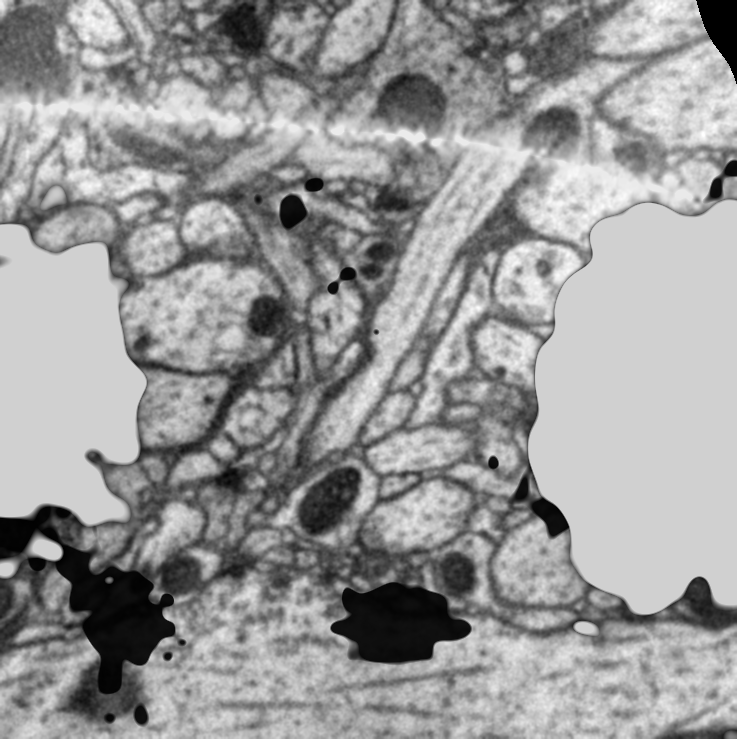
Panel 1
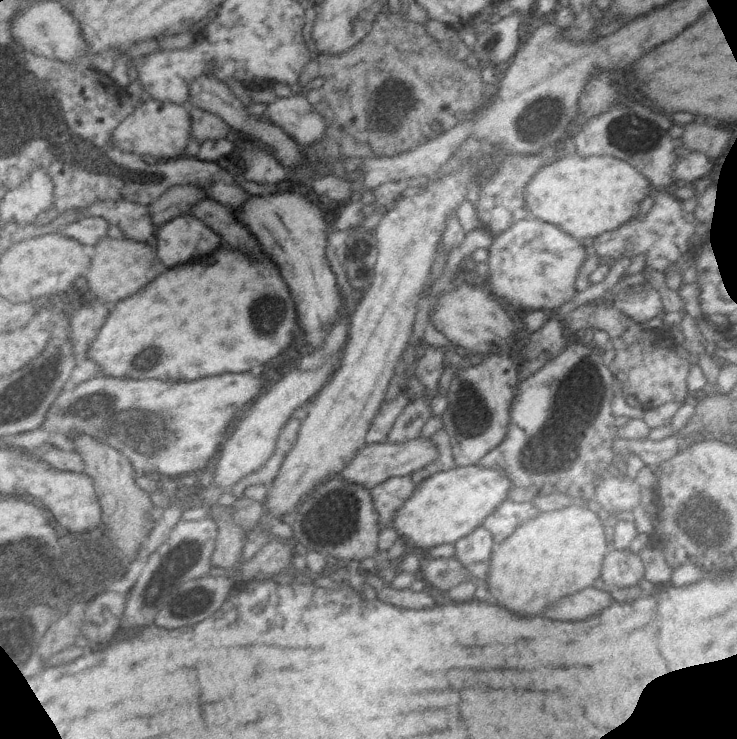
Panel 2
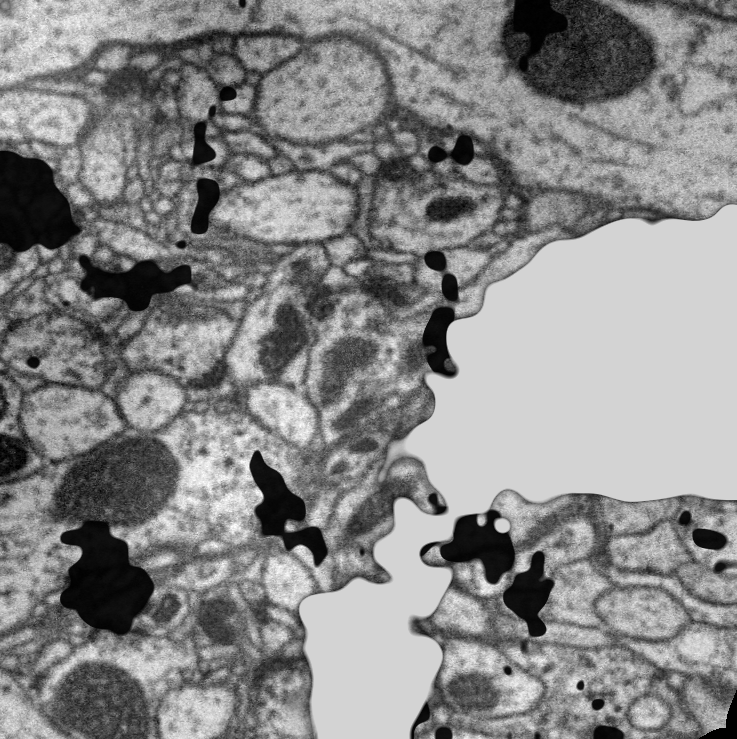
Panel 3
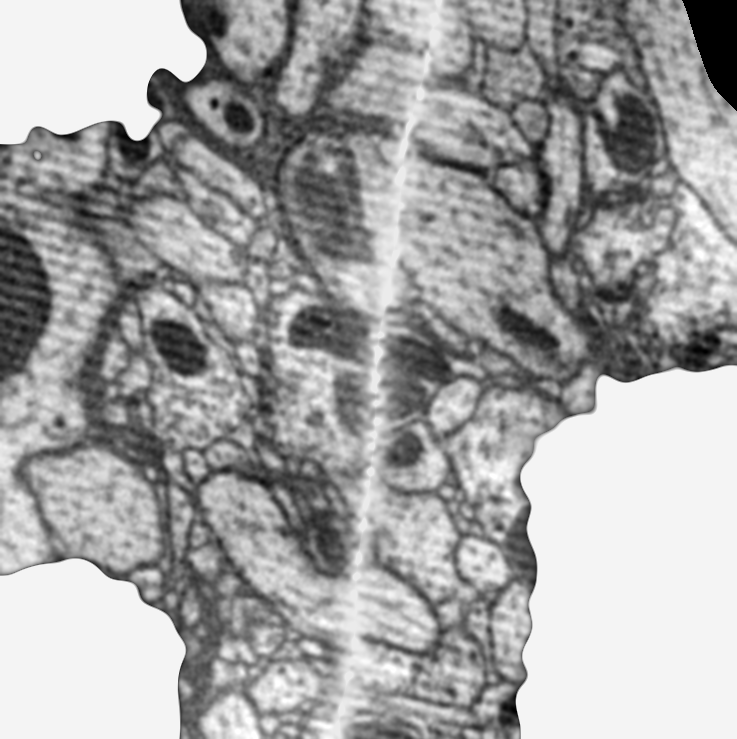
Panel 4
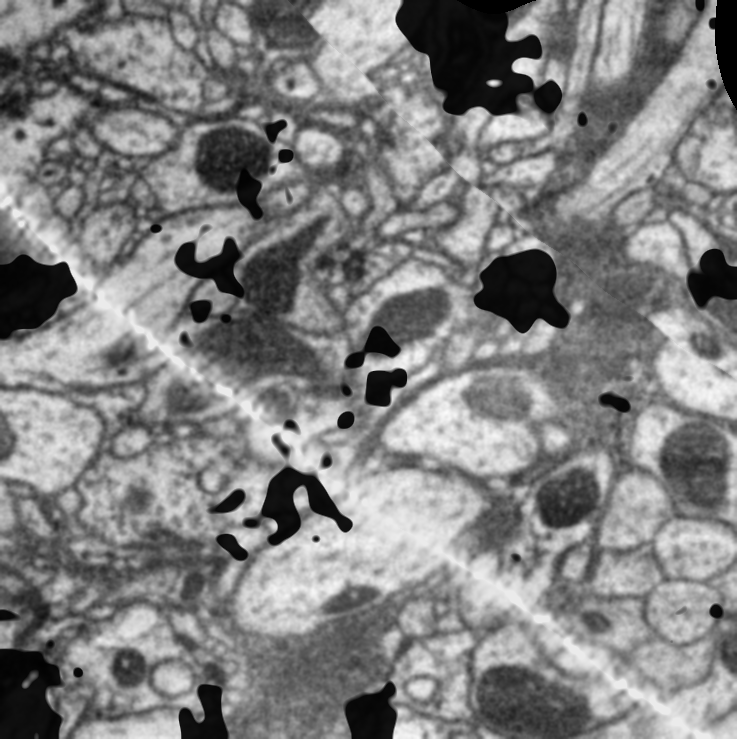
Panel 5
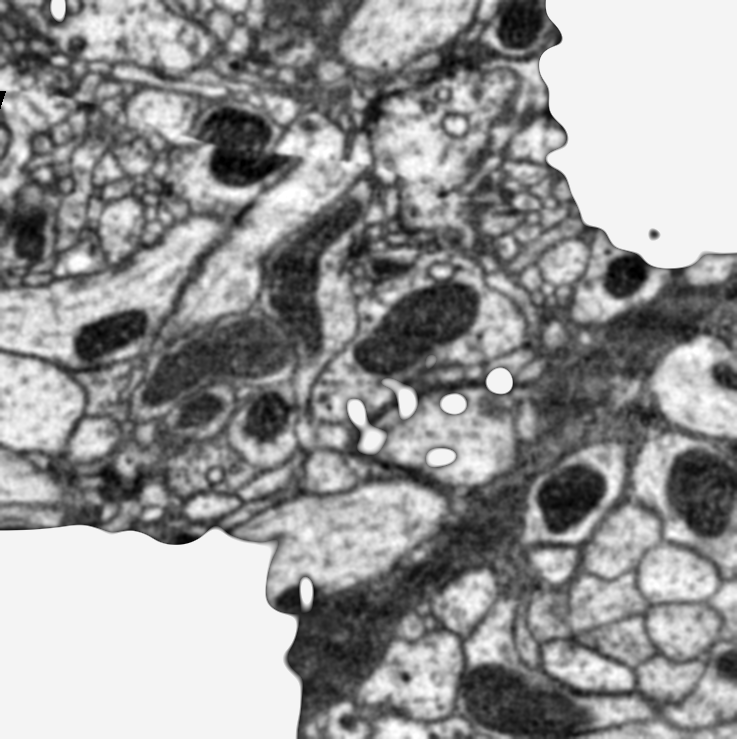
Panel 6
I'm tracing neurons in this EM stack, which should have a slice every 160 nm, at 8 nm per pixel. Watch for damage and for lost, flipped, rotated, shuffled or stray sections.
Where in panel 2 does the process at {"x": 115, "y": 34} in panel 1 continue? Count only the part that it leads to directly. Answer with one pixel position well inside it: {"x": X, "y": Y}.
{"x": 47, "y": 29}

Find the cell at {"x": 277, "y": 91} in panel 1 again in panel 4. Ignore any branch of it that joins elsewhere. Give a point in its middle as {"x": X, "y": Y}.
{"x": 583, "y": 394}

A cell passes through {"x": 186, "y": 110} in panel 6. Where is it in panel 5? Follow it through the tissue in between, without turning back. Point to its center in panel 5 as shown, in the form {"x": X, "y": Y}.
{"x": 130, "y": 132}

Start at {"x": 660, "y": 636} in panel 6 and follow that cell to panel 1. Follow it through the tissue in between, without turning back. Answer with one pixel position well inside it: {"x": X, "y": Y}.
{"x": 80, "y": 234}

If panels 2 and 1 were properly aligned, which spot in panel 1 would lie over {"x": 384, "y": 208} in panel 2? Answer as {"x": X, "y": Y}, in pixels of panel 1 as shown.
{"x": 406, "y": 211}

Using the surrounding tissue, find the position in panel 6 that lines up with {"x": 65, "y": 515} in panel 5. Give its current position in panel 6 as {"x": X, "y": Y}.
{"x": 52, "y": 481}

